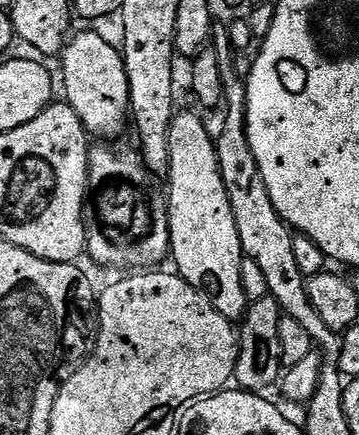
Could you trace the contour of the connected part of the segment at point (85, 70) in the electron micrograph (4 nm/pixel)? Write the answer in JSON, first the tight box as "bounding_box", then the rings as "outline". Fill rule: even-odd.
{"bounding_box":[60,33,130,139],"outline":[[[78,33],[66,42],[66,48],[62,50],[60,64],[62,64],[62,81],[60,77],[60,89],[66,92],[64,97],[65,104],[80,115],[82,126],[86,128],[87,134],[91,138],[102,137],[98,139],[110,139],[106,137],[118,137],[125,129],[128,129],[128,118],[130,112],[130,92],[128,91],[128,71],[124,67],[119,46],[117,44],[109,45],[98,33]]]}

